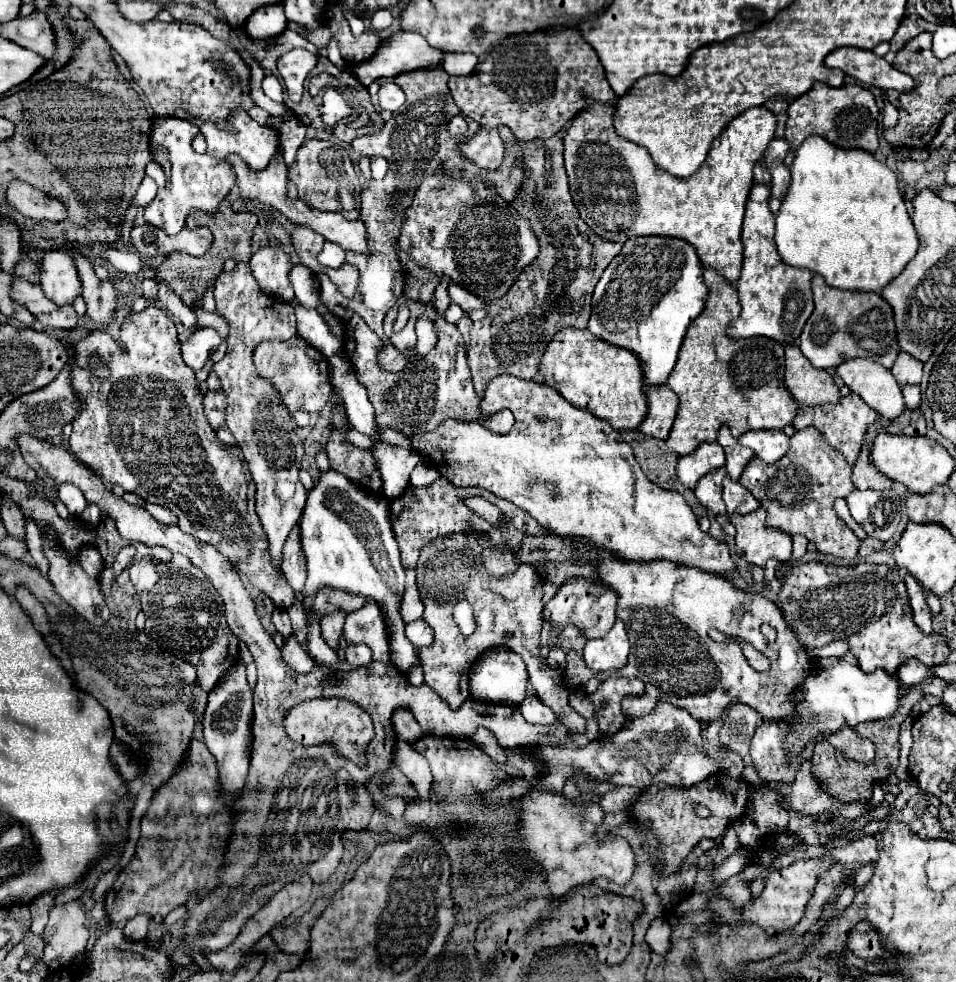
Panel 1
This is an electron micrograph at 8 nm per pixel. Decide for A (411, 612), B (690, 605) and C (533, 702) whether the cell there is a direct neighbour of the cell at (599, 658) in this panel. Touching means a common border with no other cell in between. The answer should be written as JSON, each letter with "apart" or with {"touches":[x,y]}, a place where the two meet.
{"A":"apart","B":{"touches":[630,642]},"C":"apart"}

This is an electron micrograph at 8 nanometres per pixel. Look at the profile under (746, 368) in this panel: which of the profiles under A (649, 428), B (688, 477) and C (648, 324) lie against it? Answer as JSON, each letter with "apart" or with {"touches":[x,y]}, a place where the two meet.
{"A":{"touches":[677,407]},"B":{"touches":[696,447]},"C":{"touches":[690,322]}}

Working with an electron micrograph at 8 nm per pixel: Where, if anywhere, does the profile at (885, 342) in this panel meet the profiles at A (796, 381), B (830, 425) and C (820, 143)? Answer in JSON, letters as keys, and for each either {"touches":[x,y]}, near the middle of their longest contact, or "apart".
{"A":{"touches":[808,358]},"B":"apart","C":{"touches":[843,290]}}

